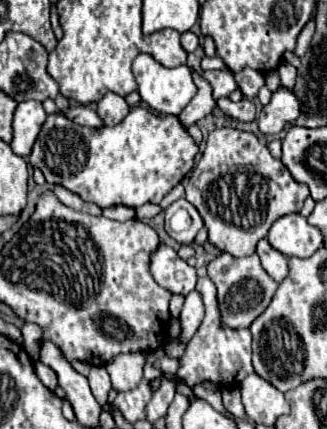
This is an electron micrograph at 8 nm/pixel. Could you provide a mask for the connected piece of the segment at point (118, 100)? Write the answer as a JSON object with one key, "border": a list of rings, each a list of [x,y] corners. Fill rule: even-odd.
{"border":[[[106,93],[100,101],[98,101],[98,117],[102,119],[104,125],[118,125],[126,115],[128,115],[130,107],[124,101],[124,97],[116,95],[116,93]]]}

